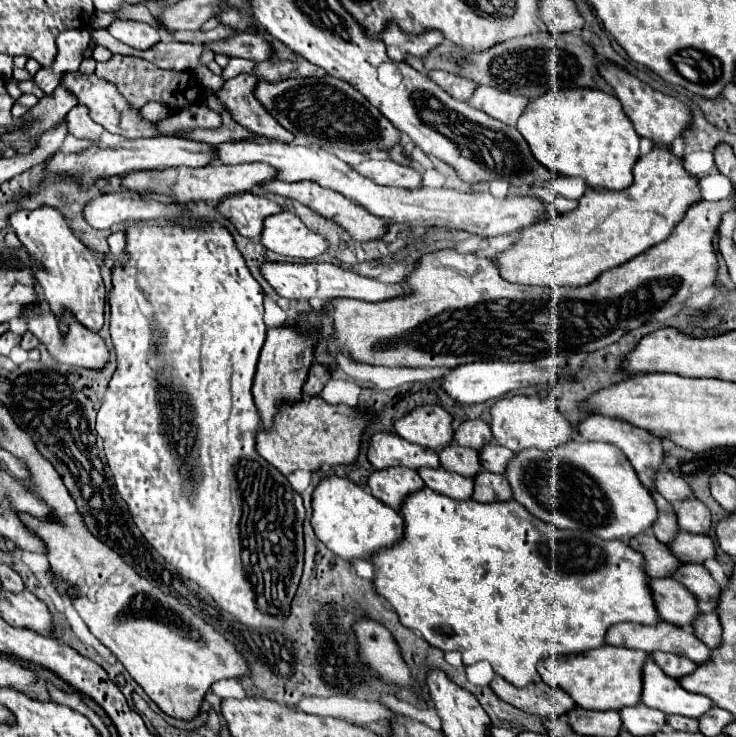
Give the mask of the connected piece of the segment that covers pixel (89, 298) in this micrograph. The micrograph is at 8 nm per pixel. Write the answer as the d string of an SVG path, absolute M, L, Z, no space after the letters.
M40 207L36 211L18 211L10 217L10 227L16 231L18 239L34 257L34 261L44 265L44 269L36 271L36 279L42 287L46 303L60 319L62 335L66 335L66 323L62 321L64 311L68 311L86 329L100 331L104 325L106 305L106 289L100 275L100 267L94 259L94 253L74 237L62 213L52 207Z

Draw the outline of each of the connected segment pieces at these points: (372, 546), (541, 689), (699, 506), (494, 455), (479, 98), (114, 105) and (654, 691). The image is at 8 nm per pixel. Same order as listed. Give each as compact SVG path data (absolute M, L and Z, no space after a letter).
M328 475L312 493L312 529L316 537L336 555L346 561L368 559L378 549L390 547L400 541L404 533L404 521L400 513L366 493L350 479Z
M494 677L490 687L502 701L510 703L516 709L522 709L526 713L534 713L540 717L564 715L574 705L568 693L550 687L542 679L536 679L532 681L532 685L526 685L524 689L520 689L520 687L510 685L502 677Z
M696 497L684 499L684 503L680 503L680 507L676 511L676 517L678 517L678 525L682 531L708 533L708 529L710 529L710 511Z
M488 443L488 445L484 445L484 449L478 451L482 469L486 469L490 473L504 473L512 455L514 453L510 449L504 449L502 445L496 445L496 443Z
M480 85L468 103L472 107L488 113L490 117L494 117L498 121L504 121L506 125L516 125L518 117L524 113L530 99Z
M66 73L62 79L62 85L66 89L70 89L76 97L80 105L86 105L90 109L92 119L102 125L106 131L122 135L126 139L136 139L136 137L160 137L162 133L156 129L154 123L146 121L140 117L138 109L132 109L132 105L128 105L128 101L124 101L124 97L120 95L120 91L116 89L116 85L112 85L110 81L104 81L96 75L84 75L84 73Z
M648 657L642 667L642 703L660 709L666 715L684 715L694 719L702 717L712 707L708 697L688 693L676 679L664 675L652 657Z

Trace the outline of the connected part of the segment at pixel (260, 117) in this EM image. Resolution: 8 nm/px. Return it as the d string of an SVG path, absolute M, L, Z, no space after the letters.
M244 73L226 81L224 89L220 89L216 97L222 101L224 111L248 131L290 143L294 135L288 133L280 123L276 123L276 119L264 107L258 105L254 89L256 89L256 77Z

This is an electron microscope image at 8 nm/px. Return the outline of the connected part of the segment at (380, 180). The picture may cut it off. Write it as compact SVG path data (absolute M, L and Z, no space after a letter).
M380 157L380 161L366 159L354 169L366 175L368 179L376 181L378 185L390 185L390 187L402 187L402 189L422 187L422 175L416 169L412 169L410 165L402 165L392 159L386 159L386 157Z

